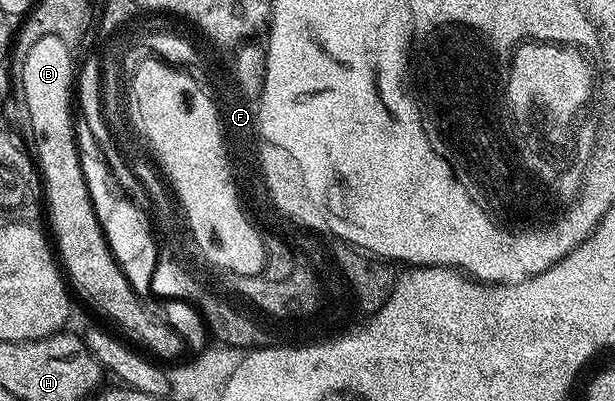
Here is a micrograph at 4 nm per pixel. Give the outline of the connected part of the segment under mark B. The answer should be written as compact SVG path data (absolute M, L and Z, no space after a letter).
M48 36L39 38L39 42L35 42L35 46L31 46L29 50L30 56L25 59L25 94L31 98L35 129L35 164L38 169L41 167L41 176L45 179L49 224L53 227L52 239L55 241L60 267L76 299L78 296L99 315L118 324L130 336L130 341L138 340L142 344L142 349L150 348L145 350L152 353L158 361L176 361L176 356L181 352L180 334L171 325L156 320L145 309L145 304L141 301L144 299L131 286L131 282L127 282L95 214L75 142L75 70L73 74L73 56L69 52L72 52L70 45L64 44L59 38Z

